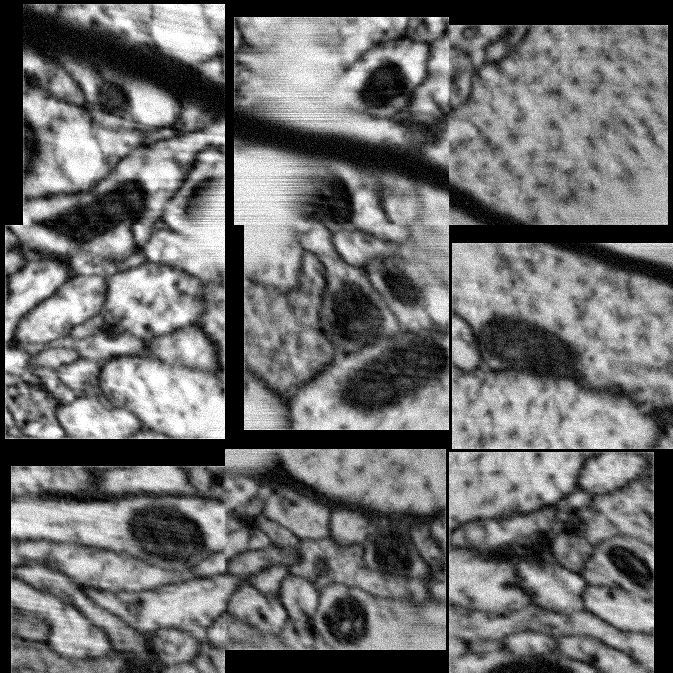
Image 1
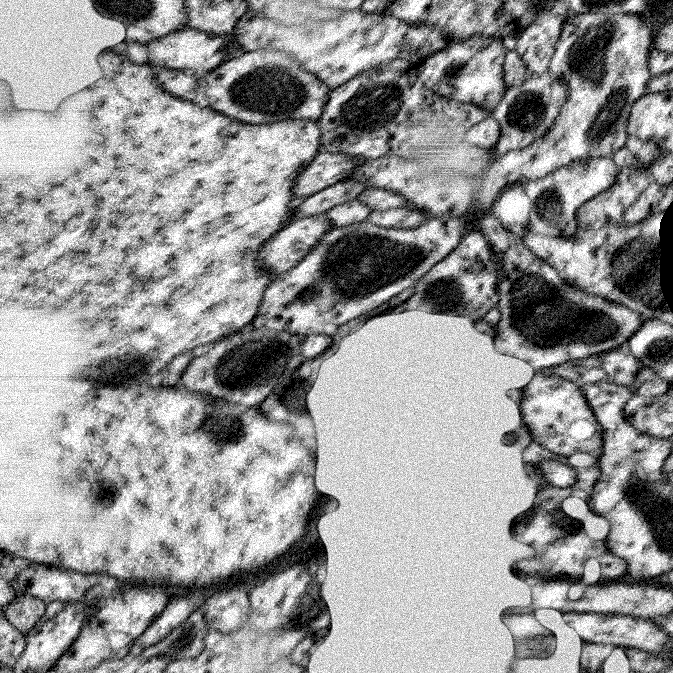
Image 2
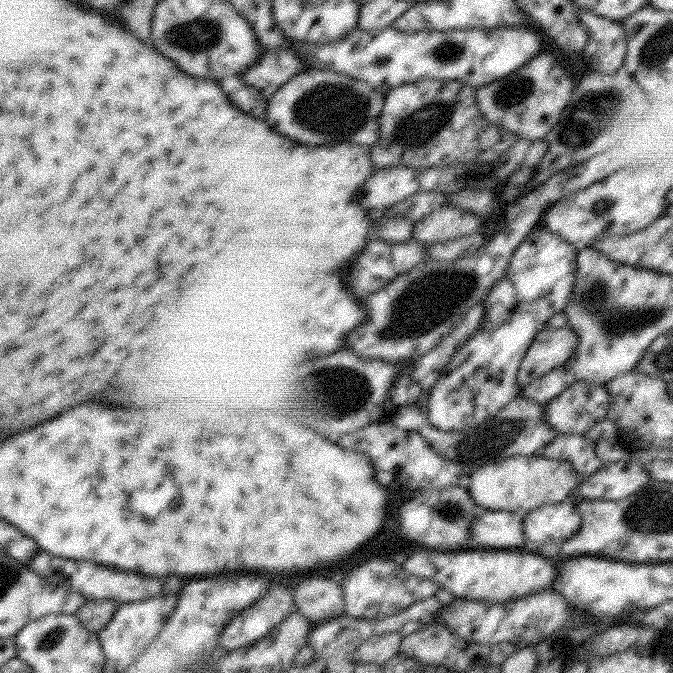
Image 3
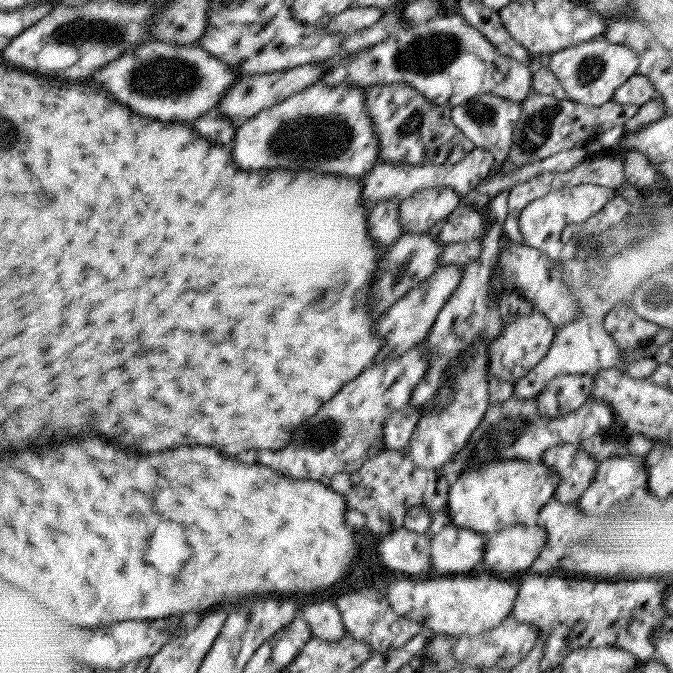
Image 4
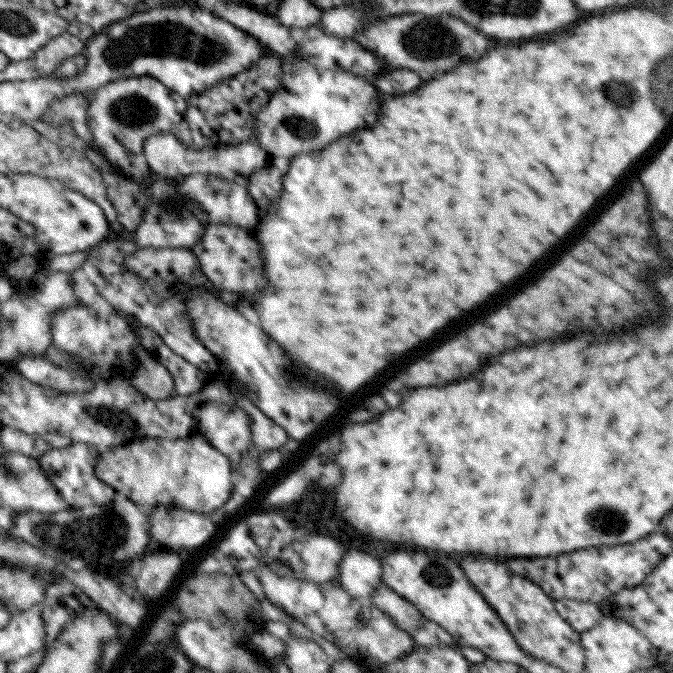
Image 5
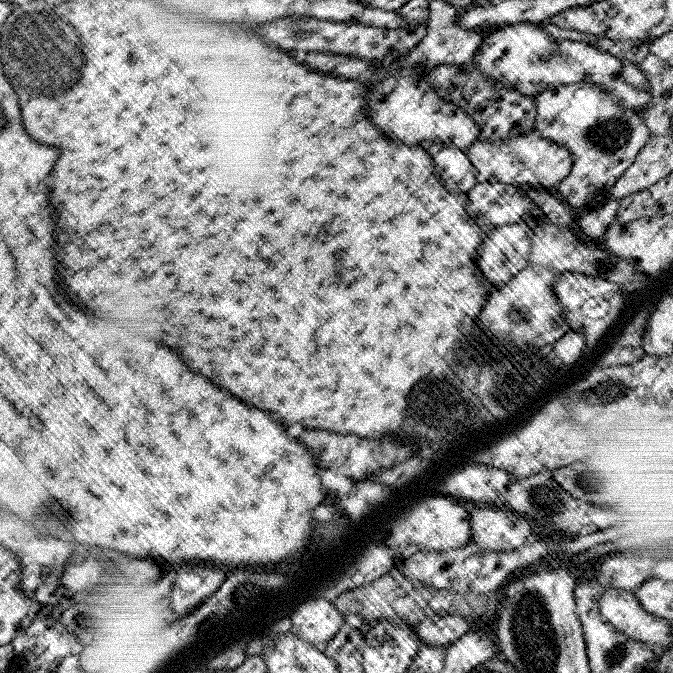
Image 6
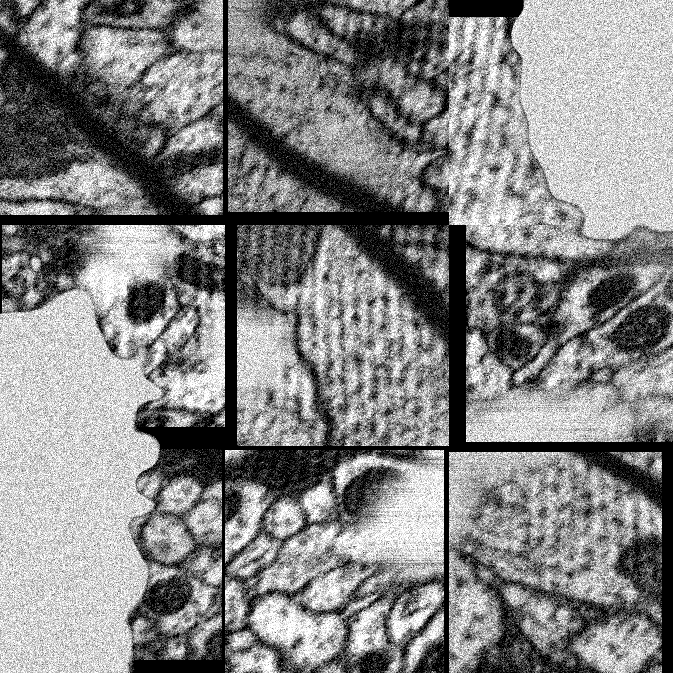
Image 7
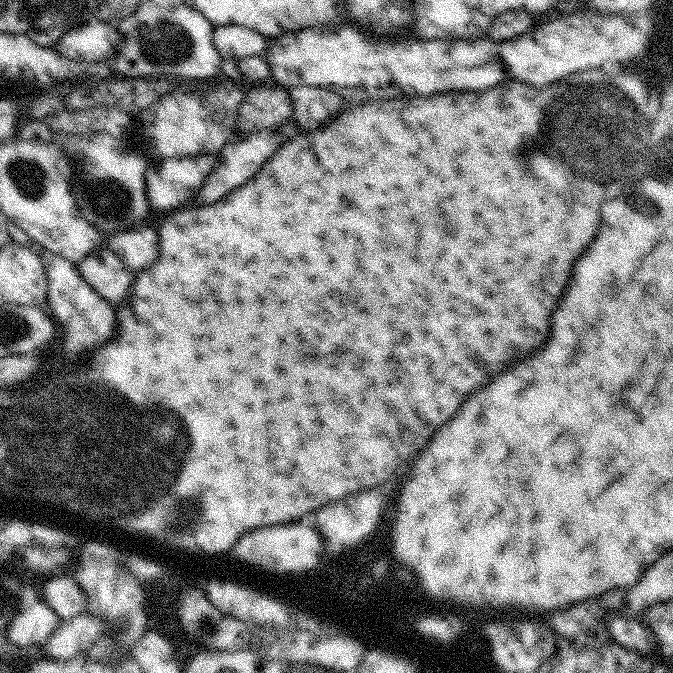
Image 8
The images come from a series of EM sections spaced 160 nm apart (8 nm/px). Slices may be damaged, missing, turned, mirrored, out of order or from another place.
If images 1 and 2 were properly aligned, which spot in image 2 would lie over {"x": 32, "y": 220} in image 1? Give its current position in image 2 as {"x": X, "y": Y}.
{"x": 622, "y": 325}

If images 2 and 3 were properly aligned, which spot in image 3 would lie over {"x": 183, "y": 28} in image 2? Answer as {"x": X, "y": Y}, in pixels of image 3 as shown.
{"x": 237, "y": 54}

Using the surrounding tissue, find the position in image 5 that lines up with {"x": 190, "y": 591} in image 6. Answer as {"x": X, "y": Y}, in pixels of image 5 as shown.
{"x": 491, "y": 570}

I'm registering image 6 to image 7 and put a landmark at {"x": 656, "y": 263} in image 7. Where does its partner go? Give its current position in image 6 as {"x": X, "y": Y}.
{"x": 224, "y": 556}

